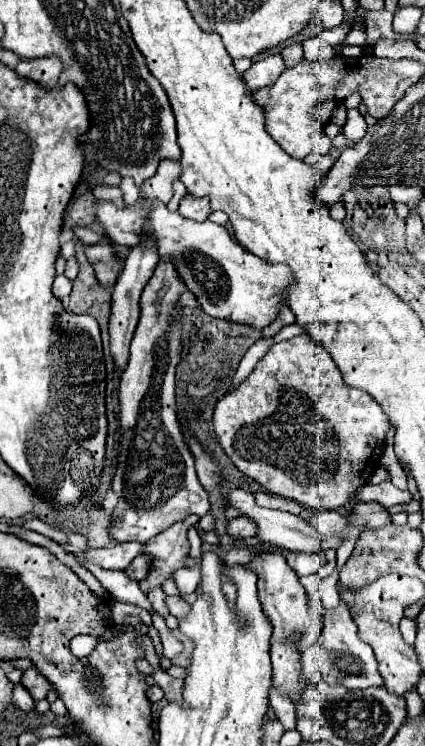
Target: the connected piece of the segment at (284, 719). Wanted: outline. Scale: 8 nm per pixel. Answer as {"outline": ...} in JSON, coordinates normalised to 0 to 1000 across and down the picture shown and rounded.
{"outline":[[[649,917],[635,920],[635,946],[649,954],[649,962],[664,968],[664,973],[673,979],[687,979],[696,973],[696,957],[692,957],[692,944],[678,936],[678,930],[668,930]]]}

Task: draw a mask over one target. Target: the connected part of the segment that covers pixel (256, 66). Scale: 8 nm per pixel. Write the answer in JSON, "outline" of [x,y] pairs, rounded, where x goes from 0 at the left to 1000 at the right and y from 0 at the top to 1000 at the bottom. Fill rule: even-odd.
{"outline":[[[635,72],[626,78],[612,78],[574,97],[574,107],[588,118],[612,118],[640,113],[668,94],[668,80],[659,72]]]}

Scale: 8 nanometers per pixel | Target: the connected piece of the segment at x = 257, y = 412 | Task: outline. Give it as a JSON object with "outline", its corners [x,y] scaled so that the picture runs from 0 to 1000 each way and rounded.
{"outline":[[[725,448],[640,461],[560,523],[532,528],[504,550],[504,579],[555,627],[612,646],[626,660],[682,668],[739,686],[809,678],[866,646],[894,625],[913,576],[918,563],[899,544],[871,528],[824,523],[781,477],[758,464],[744,464]]]}

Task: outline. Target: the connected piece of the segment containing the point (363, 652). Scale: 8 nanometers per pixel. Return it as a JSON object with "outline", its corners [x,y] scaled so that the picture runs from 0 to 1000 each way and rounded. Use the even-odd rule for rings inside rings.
{"outline":[[[795,810],[791,815],[753,812],[753,834],[758,834],[758,853],[753,863],[762,877],[762,885],[753,890],[758,909],[767,914],[805,914],[814,922],[866,922],[866,920],[894,920],[899,909],[885,895],[885,882],[875,877],[875,869],[842,855],[842,839],[819,818],[819,812]],[[791,874],[791,885],[776,885],[776,879]]]}

